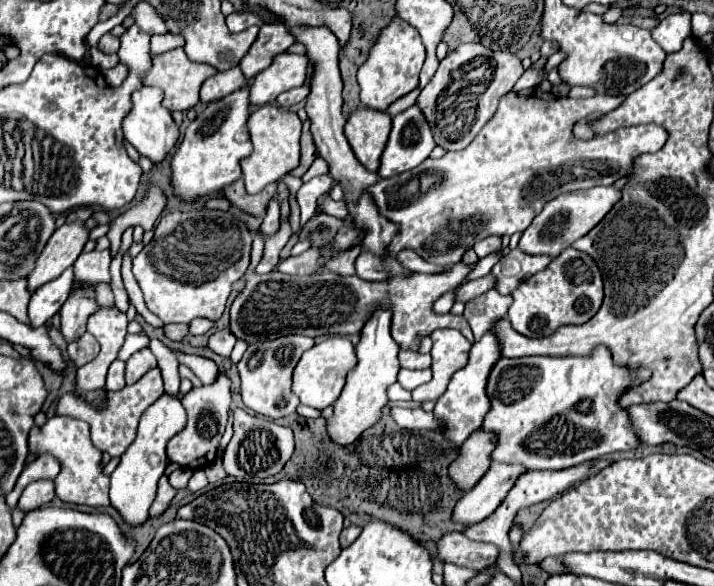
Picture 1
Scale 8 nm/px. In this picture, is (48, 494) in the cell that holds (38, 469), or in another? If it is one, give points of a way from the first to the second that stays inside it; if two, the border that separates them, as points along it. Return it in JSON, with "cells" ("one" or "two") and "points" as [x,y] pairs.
{"cells":"two","points":[[16,508],[24,489],[30,483],[41,480],[54,480]]}

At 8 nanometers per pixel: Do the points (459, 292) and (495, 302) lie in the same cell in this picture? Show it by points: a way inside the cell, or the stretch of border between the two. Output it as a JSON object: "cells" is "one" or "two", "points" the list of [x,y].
{"cells":"two","points":[[465,304],[469,301],[473,301],[473,299],[495,288]]}

